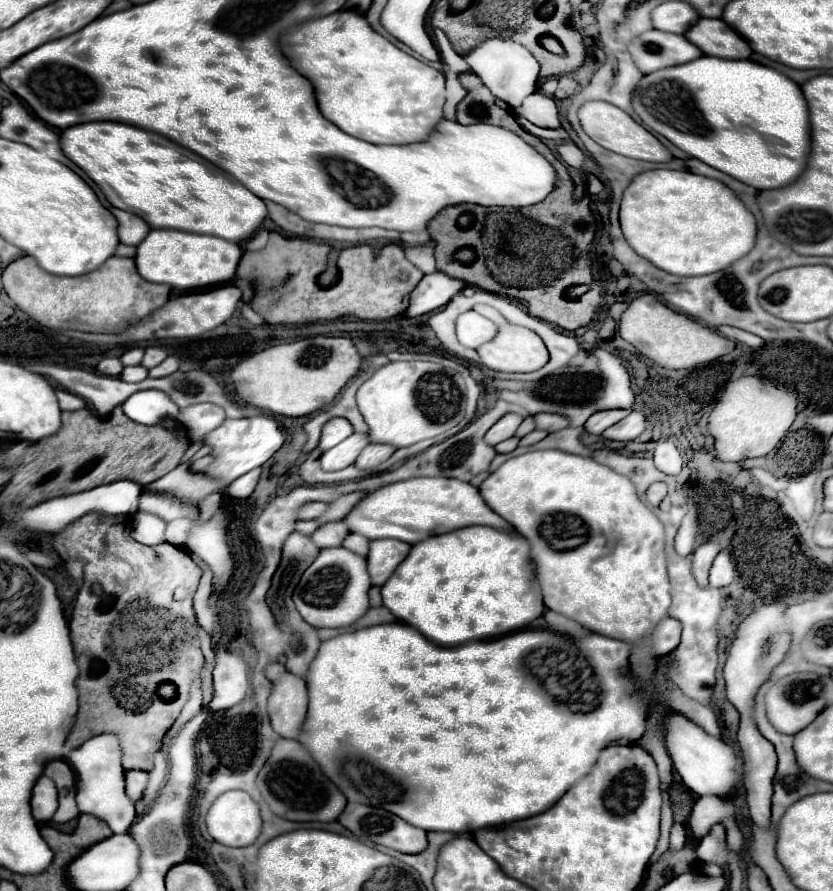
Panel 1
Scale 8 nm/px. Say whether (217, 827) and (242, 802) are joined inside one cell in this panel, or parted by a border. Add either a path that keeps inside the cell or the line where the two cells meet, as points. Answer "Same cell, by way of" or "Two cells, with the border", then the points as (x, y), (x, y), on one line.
Same cell, by way of (229, 813)

